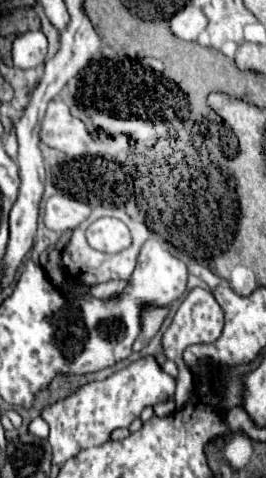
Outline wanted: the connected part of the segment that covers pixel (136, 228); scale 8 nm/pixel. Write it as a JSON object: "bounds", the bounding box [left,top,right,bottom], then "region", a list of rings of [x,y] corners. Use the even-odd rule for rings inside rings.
{"bounds":[61,208,151,286],"region":[[[97,208],[97,210],[91,214],[91,218],[87,218],[81,226],[75,228],[71,242],[69,242],[67,248],[63,250],[63,258],[61,258],[63,268],[67,270],[67,274],[75,274],[77,280],[79,280],[81,284],[87,284],[87,286],[93,286],[93,284],[99,284],[99,282],[107,282],[107,280],[111,280],[111,278],[129,278],[129,276],[133,274],[135,264],[137,264],[135,258],[137,258],[137,254],[139,254],[139,246],[149,238],[149,234],[151,234],[151,232],[147,230],[147,226],[145,226],[143,222],[131,220],[125,212],[121,212],[121,210],[117,210],[117,208]],[[101,216],[117,216],[119,220],[123,220],[123,222],[129,226],[131,236],[133,236],[131,248],[121,250],[121,252],[117,252],[117,254],[105,254],[105,252],[93,250],[93,248],[87,244],[87,240],[85,240],[85,230],[87,230],[87,226],[89,226],[91,222],[95,222],[95,220],[101,218]]]}

